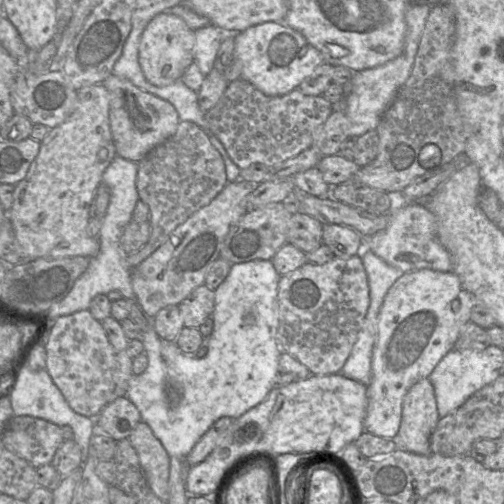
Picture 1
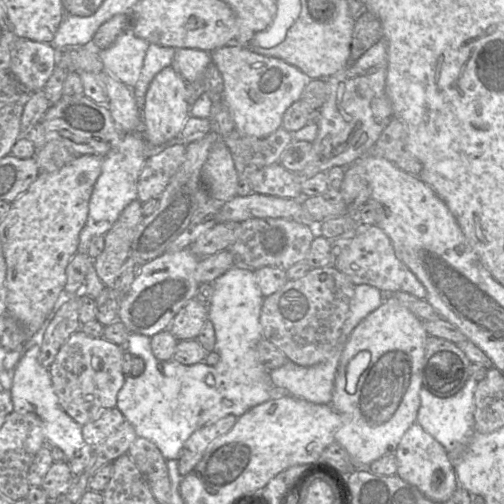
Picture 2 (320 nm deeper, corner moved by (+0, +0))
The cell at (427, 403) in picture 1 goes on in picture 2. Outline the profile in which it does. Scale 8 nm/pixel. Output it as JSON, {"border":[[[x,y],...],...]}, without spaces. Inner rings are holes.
{"border":[[[415,422],[405,432],[395,456],[397,459],[397,475],[417,487],[433,502],[448,501],[460,486],[449,454],[443,445],[427,433],[418,422]]]}

